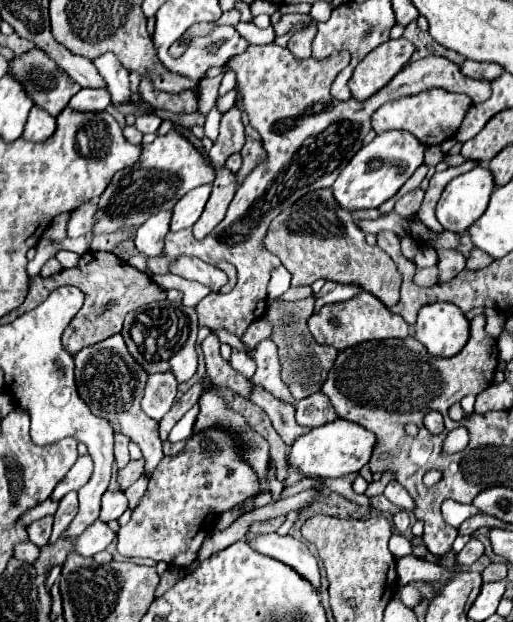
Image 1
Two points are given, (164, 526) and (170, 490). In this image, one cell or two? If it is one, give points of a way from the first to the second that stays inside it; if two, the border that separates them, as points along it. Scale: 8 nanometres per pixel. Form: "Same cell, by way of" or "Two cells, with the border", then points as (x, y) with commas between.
Same cell, by way of (163, 508)

